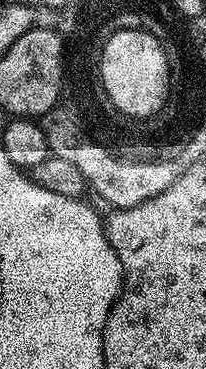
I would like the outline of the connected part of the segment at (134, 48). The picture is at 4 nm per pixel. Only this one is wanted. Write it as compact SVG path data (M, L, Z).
M125 27L116 28L112 37L104 43L104 49L99 59L97 77L108 99L113 103L117 103L126 113L150 115L157 108L162 108L169 97L171 73L168 65L167 49L164 42L161 43L155 38L157 36L154 32L147 32L142 27L123 28Z

